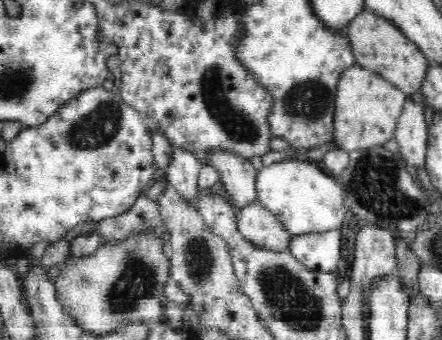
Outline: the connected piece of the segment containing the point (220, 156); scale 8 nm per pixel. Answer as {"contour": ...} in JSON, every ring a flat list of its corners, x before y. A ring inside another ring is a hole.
{"contour":[[214,151,208,155,205,165,218,170,224,184,226,198,240,209,257,202,256,178,258,170,249,161,234,152]]}

